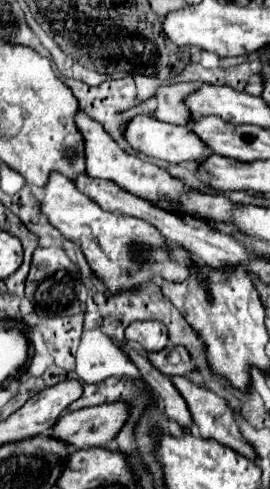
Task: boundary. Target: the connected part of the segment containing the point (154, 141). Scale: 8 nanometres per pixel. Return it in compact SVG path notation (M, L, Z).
M138 115L138 119L132 119L132 123L126 125L124 135L126 135L126 141L136 151L140 151L140 153L144 153L148 157L164 159L168 163L182 163L182 161L204 163L212 155L212 149L194 131L190 131L190 127L164 123L164 121L158 121L154 117L146 117L146 115Z

